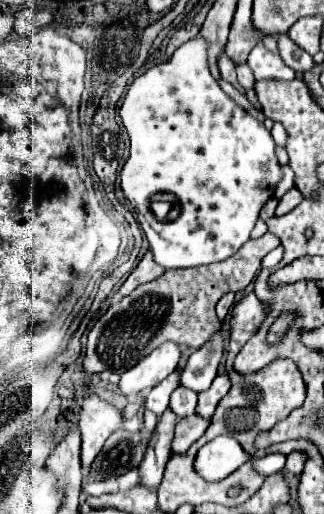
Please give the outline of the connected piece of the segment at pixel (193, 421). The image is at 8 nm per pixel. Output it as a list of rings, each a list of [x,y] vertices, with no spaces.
[[[198,414],[178,420],[178,424],[176,424],[176,436],[172,440],[172,452],[174,454],[186,454],[188,448],[206,432],[208,424],[210,422],[200,418]]]

